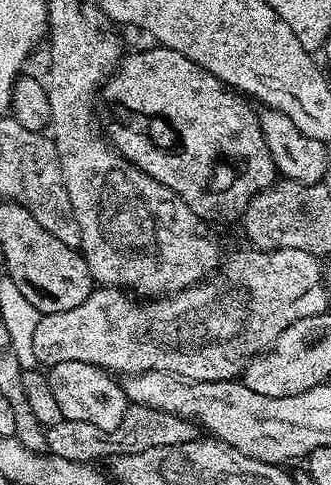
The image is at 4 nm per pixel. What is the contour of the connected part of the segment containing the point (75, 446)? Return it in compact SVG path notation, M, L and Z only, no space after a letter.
M142 403L131 405L119 421L119 429L108 432L104 436L105 443L97 443L99 433L95 425L90 425L88 421L71 421L62 419L55 426L48 428L45 435L48 445L48 454L58 455L67 461L76 463L96 464L100 455L116 457L118 455L130 455L143 449L151 449L159 445L179 445L180 443L191 443L195 438L194 424L187 419L180 419L177 415L172 415L166 411L157 411L154 408Z

